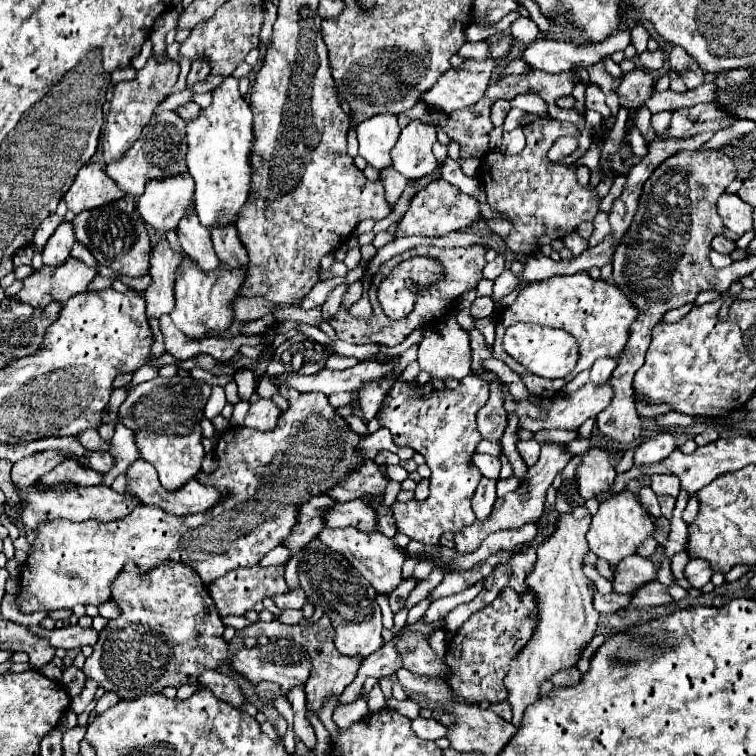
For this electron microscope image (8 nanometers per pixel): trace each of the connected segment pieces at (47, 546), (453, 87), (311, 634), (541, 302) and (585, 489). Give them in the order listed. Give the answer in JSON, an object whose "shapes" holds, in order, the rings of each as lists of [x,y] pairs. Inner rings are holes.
{"shapes":[[[[279,387],[289,403],[287,411],[281,413],[279,423],[273,431],[255,431],[249,427],[231,427],[219,435],[215,445],[215,457],[219,467],[213,473],[199,471],[195,479],[203,485],[211,485],[223,493],[223,501],[213,505],[213,509],[203,513],[193,513],[187,517],[175,517],[173,513],[163,513],[155,505],[139,503],[123,521],[67,521],[53,519],[39,525],[39,535],[33,543],[33,551],[21,569],[21,589],[19,605],[25,613],[33,611],[55,611],[55,609],[73,609],[75,605],[101,605],[111,599],[111,581],[119,575],[123,565],[133,559],[141,571],[149,571],[161,561],[181,561],[193,567],[199,577],[209,585],[223,573],[237,567],[251,567],[261,561],[271,549],[281,545],[297,525],[299,505],[307,503],[315,495],[327,495],[339,479],[345,479],[367,459],[359,455],[361,435],[355,433],[339,411],[329,403],[329,397],[323,393],[301,393],[297,389]]],[[[501,39],[501,41],[495,41],[491,43],[491,59],[487,59],[485,63],[477,63],[473,59],[467,59],[461,67],[457,69],[449,69],[447,73],[443,73],[439,77],[439,81],[429,89],[429,93],[423,93],[423,97],[419,101],[423,101],[425,105],[435,105],[435,109],[443,109],[443,113],[451,113],[451,111],[457,111],[457,109],[465,109],[469,105],[475,105],[475,101],[479,101],[483,97],[483,93],[487,91],[489,87],[489,79],[491,79],[491,73],[493,73],[493,67],[495,63],[507,55],[509,51],[509,39]]],[[[327,613],[317,621],[317,623],[303,623],[303,625],[285,625],[279,619],[273,619],[269,623],[265,621],[257,621],[241,631],[237,631],[237,637],[289,637],[293,641],[299,641],[311,655],[313,659],[313,669],[311,669],[311,677],[305,683],[305,693],[307,693],[307,711],[313,711],[315,715],[321,713],[325,701],[329,697],[337,697],[343,693],[343,689],[353,681],[357,669],[359,669],[359,657],[343,657],[333,643],[334,628],[331,619],[327,617]]],[[[585,271],[575,273],[575,275],[557,275],[545,281],[535,281],[535,283],[525,285],[521,293],[517,295],[515,303],[503,311],[501,321],[497,323],[493,357],[503,359],[515,373],[521,375],[531,395],[539,399],[549,399],[549,397],[555,397],[555,393],[559,393],[577,373],[581,373],[583,369],[591,369],[591,365],[599,357],[619,359],[623,355],[623,349],[627,347],[627,329],[631,329],[631,321],[635,321],[635,317],[639,317],[639,309],[635,309],[635,305],[627,301],[623,289],[619,289],[613,281],[591,279],[589,273]],[[519,321],[559,327],[559,329],[569,331],[579,341],[579,363],[575,371],[567,375],[565,379],[543,379],[543,377],[535,377],[533,373],[527,373],[523,365],[519,365],[513,357],[507,357],[503,353],[503,333],[509,325],[519,323]]],[[[589,449],[583,453],[583,463],[575,471],[577,483],[579,483],[579,495],[583,499],[593,497],[613,497],[615,493],[609,493],[617,473],[615,467],[609,463],[609,457],[601,449]]]]}

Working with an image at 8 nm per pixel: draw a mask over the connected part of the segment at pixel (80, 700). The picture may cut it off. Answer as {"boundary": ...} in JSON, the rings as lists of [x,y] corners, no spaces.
{"boundary":[[[87,679],[87,681],[85,681],[85,689],[83,689],[77,697],[73,697],[73,701],[71,701],[71,711],[75,711],[77,715],[81,715],[81,713],[85,711],[85,707],[93,701],[95,691],[97,691],[97,685],[95,685],[91,679]]]}

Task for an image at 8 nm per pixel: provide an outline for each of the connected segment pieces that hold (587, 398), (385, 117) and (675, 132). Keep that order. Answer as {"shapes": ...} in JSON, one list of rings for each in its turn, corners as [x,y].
{"shapes":[[[[587,381],[571,397],[555,397],[551,401],[543,401],[539,407],[539,417],[523,416],[518,425],[533,433],[545,427],[577,431],[587,419],[597,417],[597,413],[601,413],[609,405],[611,395],[611,385],[593,385],[591,381]]],[[[381,113],[357,127],[359,155],[373,167],[385,169],[391,165],[389,151],[397,143],[401,127],[397,123],[397,115]]],[[[701,103],[701,105],[695,105],[691,109],[685,109],[685,111],[683,109],[673,111],[669,135],[687,139],[687,137],[693,137],[697,133],[725,129],[737,121],[739,119],[735,119],[735,117],[727,117],[727,113],[723,113],[723,109],[719,109],[719,105]]]]}

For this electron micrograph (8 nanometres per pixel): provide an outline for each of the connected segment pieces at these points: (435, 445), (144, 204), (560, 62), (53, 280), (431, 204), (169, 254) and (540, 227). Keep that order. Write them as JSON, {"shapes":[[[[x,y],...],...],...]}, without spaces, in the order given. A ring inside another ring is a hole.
{"shapes":[[[[475,375],[463,377],[455,391],[435,391],[431,397],[419,395],[407,383],[395,383],[389,391],[389,407],[383,411],[381,421],[387,427],[399,447],[407,445],[425,457],[431,469],[431,493],[424,501],[415,498],[405,503],[393,503],[397,531],[427,545],[439,543],[441,535],[451,531],[459,533],[467,525],[475,523],[471,499],[481,479],[481,471],[471,463],[471,455],[477,443],[483,439],[477,433],[475,413],[487,403],[489,385]]],[[[187,173],[167,179],[149,181],[145,193],[137,201],[137,211],[153,231],[165,235],[185,215],[193,197],[193,177]]],[[[629,27],[617,29],[607,41],[603,43],[571,43],[571,41],[555,41],[555,39],[541,39],[533,41],[525,51],[523,59],[529,67],[543,69],[547,73],[561,73],[571,71],[573,67],[587,67],[597,63],[601,57],[607,57],[615,51],[623,51],[631,43]]],[[[67,259],[67,263],[59,267],[43,267],[35,271],[31,277],[23,279],[23,289],[11,297],[17,303],[27,303],[35,309],[41,309],[41,299],[51,295],[53,301],[69,301],[71,297],[87,291],[89,281],[97,275],[97,269],[85,265],[77,259]]],[[[439,179],[439,181],[433,181],[431,185],[427,185],[425,189],[421,189],[417,193],[417,197],[411,201],[409,211],[397,225],[397,237],[407,237],[407,235],[441,237],[441,235],[447,235],[449,231],[467,227],[473,219],[477,219],[477,213],[479,213],[479,203],[473,197],[465,195],[459,187],[451,185],[449,181]]],[[[161,241],[151,251],[151,277],[153,283],[145,291],[147,317],[161,319],[175,307],[175,271],[181,265],[181,255],[175,253],[167,241]]],[[[539,117],[533,123],[525,125],[523,133],[527,137],[525,149],[517,155],[489,151],[481,161],[481,175],[493,211],[503,211],[513,221],[513,229],[505,239],[507,247],[513,253],[531,255],[539,247],[573,233],[581,223],[593,221],[599,213],[601,197],[595,193],[595,187],[591,183],[583,187],[577,181],[575,165],[551,163],[547,157],[547,151],[557,137],[579,137],[579,129],[573,123]]]]}

